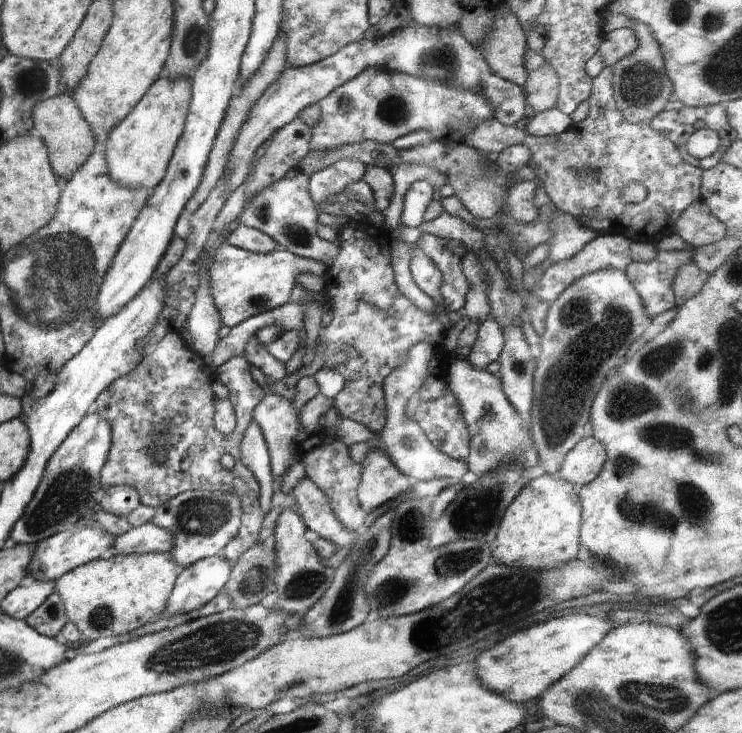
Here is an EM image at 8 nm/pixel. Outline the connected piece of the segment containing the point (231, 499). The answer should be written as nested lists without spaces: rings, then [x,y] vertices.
[[[192,490],[178,494],[155,509],[151,524],[172,534],[174,561],[182,569],[207,557],[221,555],[221,551],[238,534],[242,518],[242,502],[238,494],[220,490]]]

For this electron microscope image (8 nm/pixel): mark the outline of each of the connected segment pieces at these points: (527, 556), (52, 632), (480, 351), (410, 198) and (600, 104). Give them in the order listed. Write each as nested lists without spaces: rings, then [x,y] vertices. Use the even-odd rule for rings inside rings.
[[[549,473],[533,478],[508,506],[500,522],[492,544],[493,562],[538,571],[576,560],[576,554],[581,548],[581,521],[580,500],[570,482],[563,480],[558,474]]]
[[[53,593],[25,622],[40,635],[55,638],[67,622],[64,604],[57,593]]]
[[[492,315],[479,326],[476,342],[471,346],[472,352],[467,360],[474,368],[485,370],[489,364],[499,360],[505,339],[502,326]]]
[[[425,181],[416,182],[404,196],[402,223],[405,227],[415,228],[423,224],[423,216],[434,196],[434,188]]]
[[[605,67],[592,79],[591,94],[587,101],[590,103],[590,114],[586,120],[571,125],[558,136],[548,136],[543,132],[532,134],[529,130],[521,130],[515,125],[504,126],[494,117],[469,127],[462,143],[491,158],[497,157],[502,150],[510,146],[528,146],[532,150],[532,164],[538,169],[541,168],[539,183],[543,185],[542,190],[553,207],[574,216],[584,227],[597,234],[616,234],[632,242],[650,243],[655,246],[663,237],[675,232],[676,220],[692,202],[701,199],[703,169],[684,162],[680,158],[678,148],[658,130],[654,130],[648,122],[629,123],[622,117],[614,101],[613,72],[610,67]],[[631,181],[640,182],[646,188],[646,200],[642,200],[640,204],[624,204],[620,200],[622,186]]]

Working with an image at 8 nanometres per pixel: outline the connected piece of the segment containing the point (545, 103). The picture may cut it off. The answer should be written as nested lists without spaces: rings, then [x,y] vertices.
[[[548,58],[540,68],[527,74],[523,94],[527,104],[532,106],[536,113],[557,107],[559,79]]]

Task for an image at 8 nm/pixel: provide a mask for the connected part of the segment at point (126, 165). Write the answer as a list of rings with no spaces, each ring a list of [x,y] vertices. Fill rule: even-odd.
[[[159,77],[140,98],[139,105],[131,111],[131,114],[114,126],[102,150],[108,163],[108,176],[118,186],[153,190],[164,178],[188,115],[192,96],[190,86],[189,78],[170,80]]]

